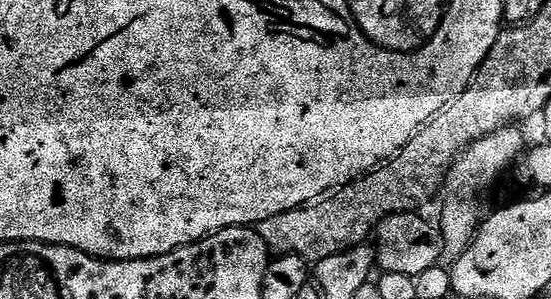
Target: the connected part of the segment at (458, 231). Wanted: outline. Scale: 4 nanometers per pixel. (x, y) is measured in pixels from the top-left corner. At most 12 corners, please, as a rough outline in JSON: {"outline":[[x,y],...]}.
{"outline":[[518,125],[470,142],[443,180],[437,229],[454,264],[481,221],[479,193],[524,153]]}

